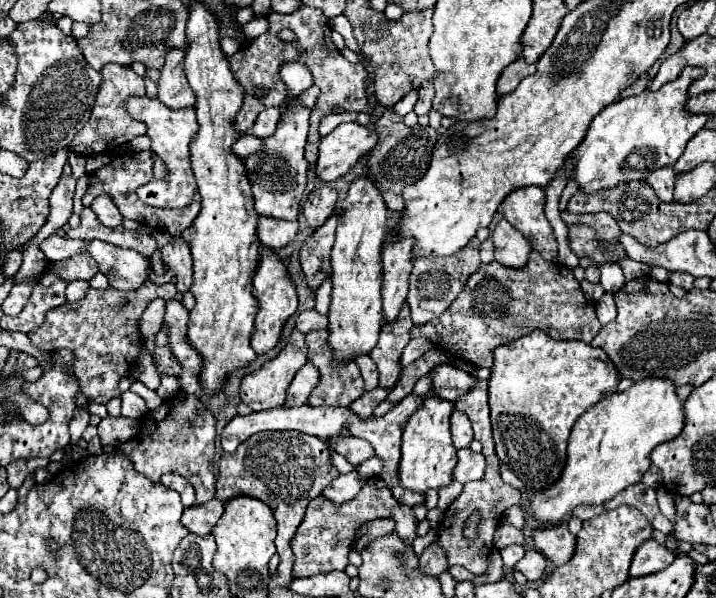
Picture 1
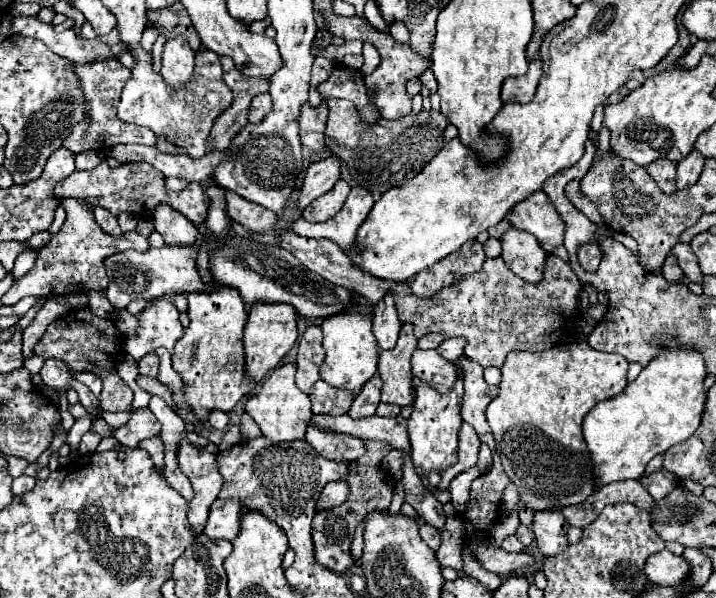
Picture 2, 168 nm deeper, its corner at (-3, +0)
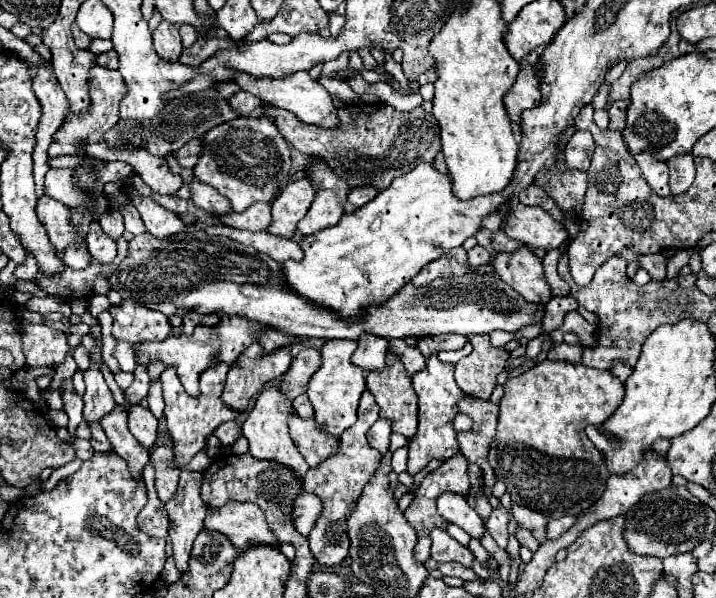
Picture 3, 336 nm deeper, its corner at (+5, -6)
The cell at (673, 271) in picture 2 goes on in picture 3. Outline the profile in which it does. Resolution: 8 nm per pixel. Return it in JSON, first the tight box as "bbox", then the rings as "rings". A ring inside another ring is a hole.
{"bbox":[641,253,667,281],"rings":[[[663,253],[655,255],[643,255],[641,257],[641,267],[651,275],[653,281],[663,281],[665,279],[665,267],[667,267],[667,257]]]}

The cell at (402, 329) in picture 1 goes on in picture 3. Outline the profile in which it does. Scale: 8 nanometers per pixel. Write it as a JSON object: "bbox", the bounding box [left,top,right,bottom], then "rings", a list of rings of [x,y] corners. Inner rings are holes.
{"bbox":[365,353,417,439],"rings":[[[387,353],[387,367],[369,373],[365,381],[381,407],[379,415],[391,421],[395,433],[413,439],[417,431],[417,395],[399,357]]]}

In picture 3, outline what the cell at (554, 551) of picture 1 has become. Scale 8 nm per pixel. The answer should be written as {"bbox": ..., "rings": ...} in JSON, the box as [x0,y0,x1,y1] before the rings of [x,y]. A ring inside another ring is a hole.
{"bbox":[511,503,547,543],"rings":[[[513,503],[511,513],[513,513],[513,517],[517,519],[517,523],[519,523],[521,527],[529,529],[539,543],[545,543],[545,541],[547,541],[547,539],[545,539],[545,525],[547,525],[547,517],[545,517],[545,515],[537,513],[537,511],[531,511],[531,509],[527,509],[527,507],[523,507],[523,505],[517,505],[517,503]]]}

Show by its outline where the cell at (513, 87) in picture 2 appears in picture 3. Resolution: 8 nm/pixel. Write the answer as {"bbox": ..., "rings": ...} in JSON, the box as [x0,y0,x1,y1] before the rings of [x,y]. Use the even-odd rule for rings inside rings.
{"bbox":[505,67,541,127],"rings":[[[523,67],[517,75],[517,81],[513,83],[513,87],[509,89],[509,93],[505,95],[505,107],[507,113],[511,117],[511,121],[521,127],[521,113],[525,109],[537,107],[541,99],[541,91],[539,91],[539,79],[535,77],[533,69]]]}

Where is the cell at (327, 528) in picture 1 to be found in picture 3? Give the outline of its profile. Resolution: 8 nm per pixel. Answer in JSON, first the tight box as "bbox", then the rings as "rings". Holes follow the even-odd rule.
{"bbox":[305,389,381,567],"rings":[[[365,389],[361,395],[361,403],[359,403],[359,419],[355,425],[351,425],[339,439],[339,449],[337,453],[323,461],[319,467],[309,469],[305,475],[305,491],[319,495],[321,503],[323,503],[323,511],[319,515],[319,519],[315,521],[315,527],[309,533],[309,549],[313,553],[313,557],[319,561],[319,565],[323,567],[333,567],[339,565],[347,553],[349,553],[349,539],[347,539],[347,527],[345,527],[345,519],[349,517],[349,513],[353,511],[361,489],[365,487],[365,483],[373,477],[375,469],[381,463],[381,453],[377,449],[373,449],[367,443],[367,429],[379,419],[379,405],[375,401],[375,397]]]}

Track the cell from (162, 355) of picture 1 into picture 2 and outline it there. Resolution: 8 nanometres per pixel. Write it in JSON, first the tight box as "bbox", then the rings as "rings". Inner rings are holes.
{"bbox":[139,351,159,377],"rings":[[[155,351],[147,353],[147,355],[139,361],[139,373],[151,375],[151,377],[157,377],[157,375],[159,375],[159,357],[157,357]]]}

